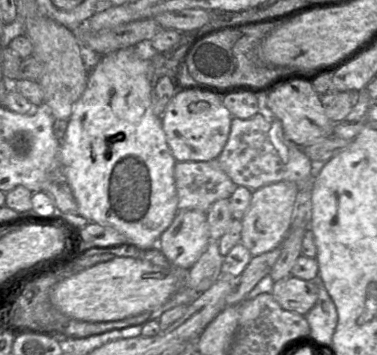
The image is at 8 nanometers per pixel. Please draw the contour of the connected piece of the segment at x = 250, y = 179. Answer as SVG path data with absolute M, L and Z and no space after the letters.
M260 113L249 119L232 118L228 140L217 161L237 186L251 191L280 181L293 182L300 187L315 175L316 169L302 148L286 138L281 122Z

